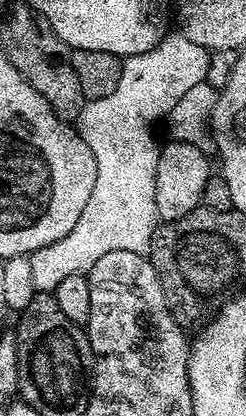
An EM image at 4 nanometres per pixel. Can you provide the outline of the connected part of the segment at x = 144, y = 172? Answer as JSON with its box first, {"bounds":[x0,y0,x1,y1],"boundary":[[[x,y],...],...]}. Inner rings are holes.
{"bounds":[29,32,210,292],"boundary":[[[166,32],[161,42],[155,47],[151,47],[151,51],[143,51],[139,55],[131,55],[122,60],[119,84],[115,86],[115,91],[111,91],[111,95],[103,95],[103,99],[95,99],[94,101],[86,100],[85,104],[81,106],[79,115],[75,119],[75,128],[77,134],[83,139],[83,143],[87,143],[87,147],[91,147],[91,155],[95,155],[95,167],[97,168],[95,187],[91,187],[91,199],[87,199],[87,207],[83,207],[83,215],[79,215],[79,223],[75,223],[75,227],[71,227],[71,231],[67,231],[67,235],[63,235],[63,239],[57,240],[53,244],[48,244],[47,247],[40,248],[39,251],[30,254],[29,262],[31,263],[31,275],[38,292],[53,292],[54,289],[57,289],[59,283],[67,278],[67,276],[79,273],[86,274],[103,255],[109,254],[111,250],[131,251],[132,254],[139,254],[141,256],[150,252],[153,243],[153,231],[159,224],[157,208],[155,207],[155,167],[159,159],[159,140],[157,141],[156,135],[153,134],[153,128],[156,127],[157,120],[160,122],[167,117],[168,113],[171,111],[171,107],[174,107],[175,103],[178,102],[191,87],[206,82],[210,56],[210,50],[199,47],[199,43],[191,43],[191,39],[187,39],[181,32]]]}

